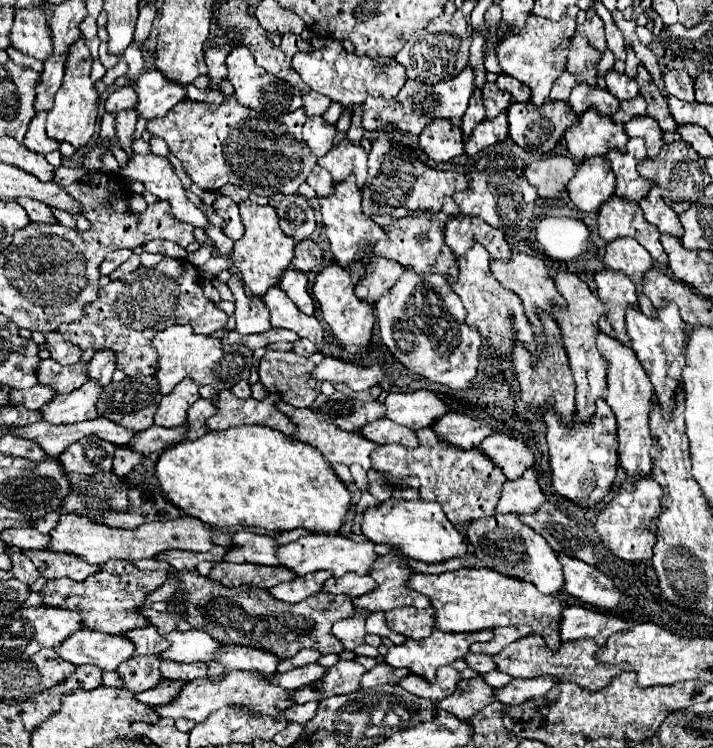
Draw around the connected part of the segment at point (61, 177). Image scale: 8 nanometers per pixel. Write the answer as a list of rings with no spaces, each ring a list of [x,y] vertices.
[[[61,165],[55,169],[53,181],[66,187],[71,185],[73,182],[81,180],[87,172],[88,171],[84,168],[69,168]]]

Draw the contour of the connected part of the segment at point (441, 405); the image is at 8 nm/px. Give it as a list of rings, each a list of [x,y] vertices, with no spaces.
[[[417,390],[409,394],[389,392],[385,398],[385,418],[411,430],[421,430],[433,424],[437,416],[449,412],[447,404],[429,390]]]

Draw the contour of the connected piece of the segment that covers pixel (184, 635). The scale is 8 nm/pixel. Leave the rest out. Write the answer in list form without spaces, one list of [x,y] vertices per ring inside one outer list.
[[[173,630],[163,638],[169,642],[169,648],[157,654],[161,662],[163,660],[173,660],[179,664],[209,662],[213,660],[213,656],[217,656],[221,648],[221,642],[213,640],[207,632],[201,630],[187,630],[187,632]]]

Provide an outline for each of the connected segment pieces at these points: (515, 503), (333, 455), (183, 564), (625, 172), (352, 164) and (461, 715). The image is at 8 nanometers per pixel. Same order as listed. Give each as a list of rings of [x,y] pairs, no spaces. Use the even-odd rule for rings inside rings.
[[[527,468],[527,472],[521,474],[517,480],[507,480],[503,484],[495,512],[529,514],[529,512],[535,512],[543,502],[547,502],[547,496],[539,488],[537,470]]]
[[[277,400],[275,404],[295,426],[297,426],[297,432],[295,432],[295,438],[305,442],[305,444],[311,444],[315,446],[327,462],[331,464],[345,464],[345,466],[351,466],[351,464],[359,464],[363,466],[365,470],[371,468],[371,460],[369,460],[369,452],[373,452],[373,448],[377,444],[373,444],[371,440],[365,440],[361,438],[361,434],[353,434],[353,432],[345,432],[333,424],[327,424],[327,422],[319,422],[317,416],[313,416],[313,412],[309,408],[293,408],[289,404],[285,404],[283,400]]]
[[[185,550],[163,552],[163,554],[157,556],[157,560],[167,562],[177,572],[181,572],[181,570],[193,570],[197,566],[197,554],[195,552],[185,552]]]
[[[631,138],[627,144],[627,152],[609,152],[607,160],[611,162],[613,174],[617,178],[617,188],[615,194],[629,200],[629,202],[639,202],[647,196],[651,184],[649,180],[641,180],[637,172],[637,164],[647,158],[645,152],[645,142]]]
[[[341,140],[329,156],[319,160],[319,166],[333,176],[333,182],[341,182],[353,174],[357,178],[357,186],[363,188],[367,178],[367,152],[361,146],[353,146],[349,140]]]
[[[475,676],[471,680],[463,680],[461,684],[457,684],[451,696],[437,702],[437,708],[443,708],[445,712],[453,714],[459,720],[465,720],[467,716],[479,712],[491,702],[493,702],[493,688],[487,686],[481,680],[481,676]]]

